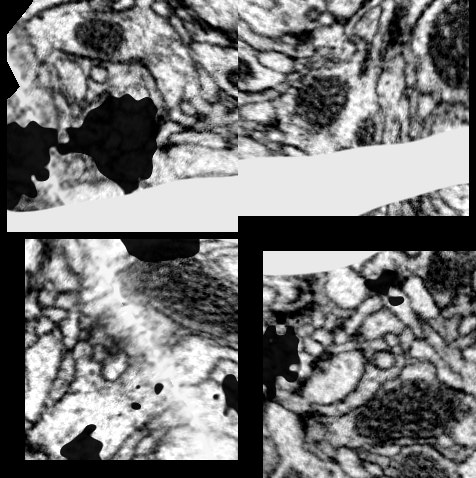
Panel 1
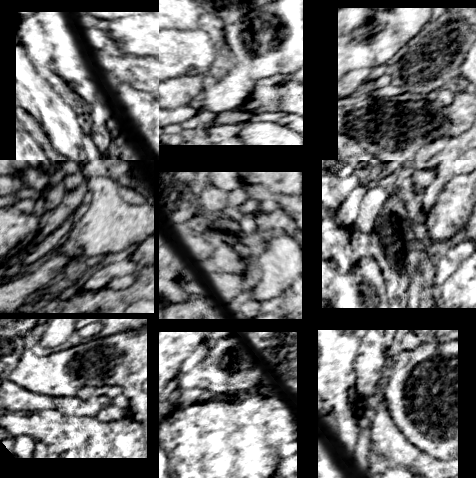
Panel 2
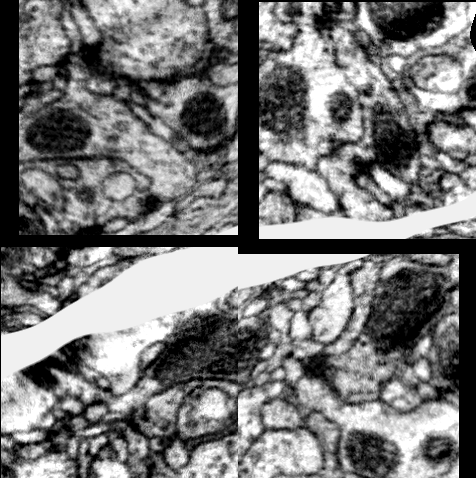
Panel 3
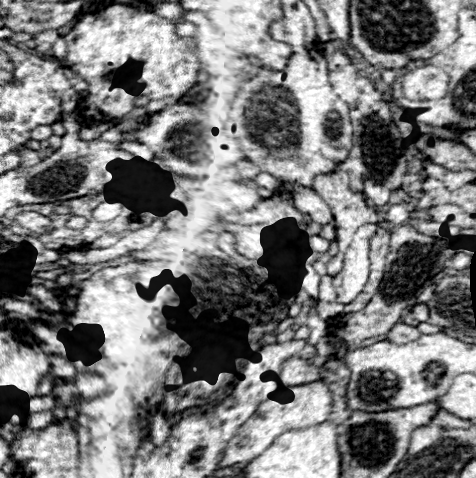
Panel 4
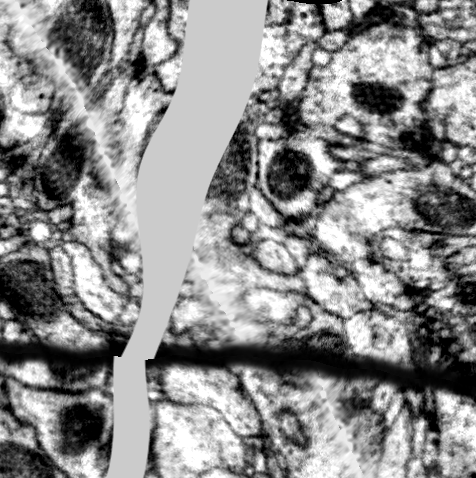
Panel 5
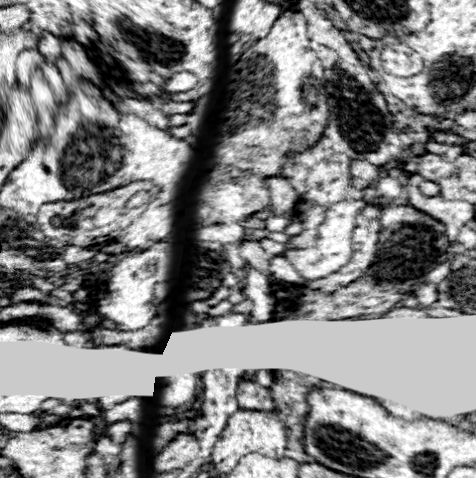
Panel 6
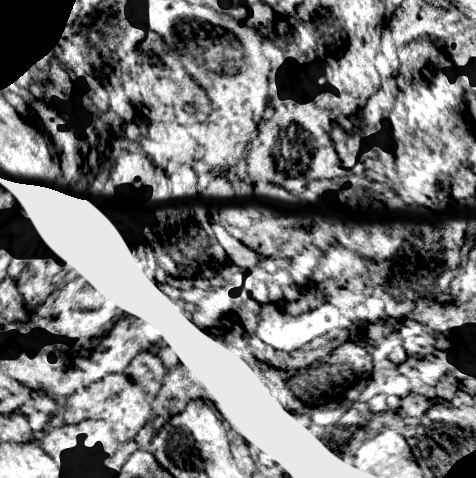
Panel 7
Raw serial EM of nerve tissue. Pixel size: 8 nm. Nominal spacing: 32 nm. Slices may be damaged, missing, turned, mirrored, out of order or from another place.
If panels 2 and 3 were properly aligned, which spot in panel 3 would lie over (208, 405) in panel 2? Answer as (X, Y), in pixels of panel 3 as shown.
(160, 73)

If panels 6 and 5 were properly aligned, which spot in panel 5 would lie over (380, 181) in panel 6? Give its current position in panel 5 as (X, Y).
(46, 226)

